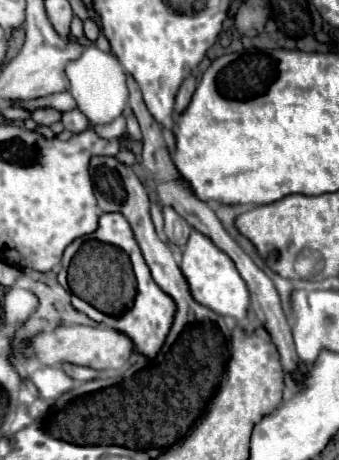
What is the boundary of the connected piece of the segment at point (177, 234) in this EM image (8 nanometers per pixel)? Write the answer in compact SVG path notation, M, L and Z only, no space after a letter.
M164 205L162 213L164 213L164 235L168 237L168 241L178 247L186 245L186 241L192 233L192 227L172 207Z

